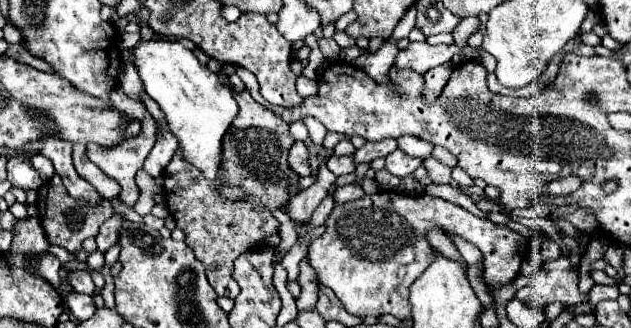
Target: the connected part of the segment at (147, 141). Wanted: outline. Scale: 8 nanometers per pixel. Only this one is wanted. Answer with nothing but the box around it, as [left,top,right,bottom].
[88,114,156,206]

